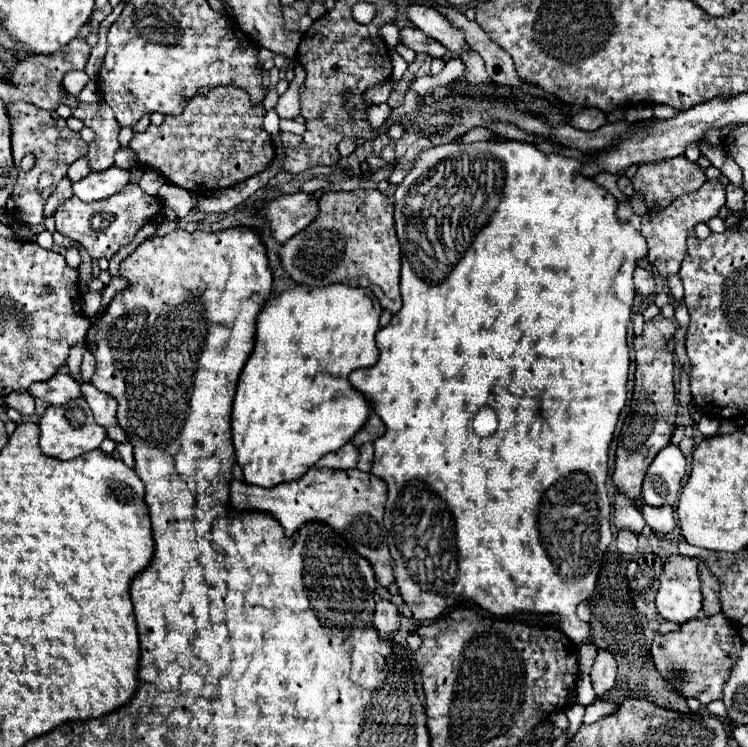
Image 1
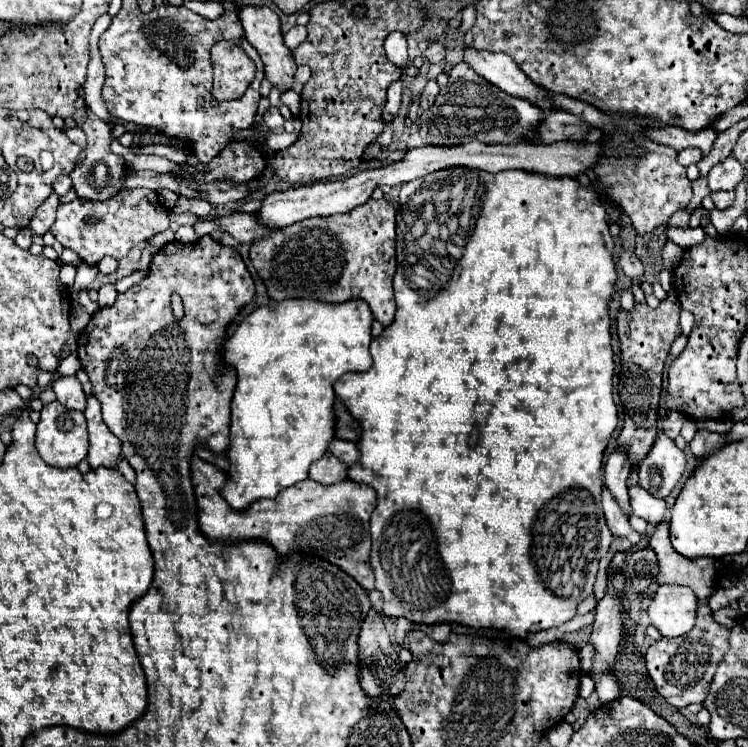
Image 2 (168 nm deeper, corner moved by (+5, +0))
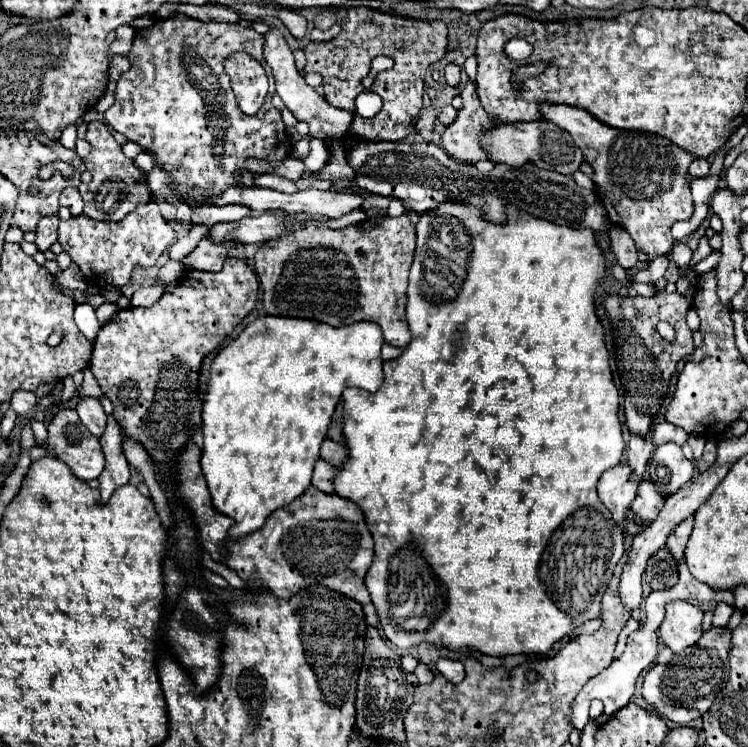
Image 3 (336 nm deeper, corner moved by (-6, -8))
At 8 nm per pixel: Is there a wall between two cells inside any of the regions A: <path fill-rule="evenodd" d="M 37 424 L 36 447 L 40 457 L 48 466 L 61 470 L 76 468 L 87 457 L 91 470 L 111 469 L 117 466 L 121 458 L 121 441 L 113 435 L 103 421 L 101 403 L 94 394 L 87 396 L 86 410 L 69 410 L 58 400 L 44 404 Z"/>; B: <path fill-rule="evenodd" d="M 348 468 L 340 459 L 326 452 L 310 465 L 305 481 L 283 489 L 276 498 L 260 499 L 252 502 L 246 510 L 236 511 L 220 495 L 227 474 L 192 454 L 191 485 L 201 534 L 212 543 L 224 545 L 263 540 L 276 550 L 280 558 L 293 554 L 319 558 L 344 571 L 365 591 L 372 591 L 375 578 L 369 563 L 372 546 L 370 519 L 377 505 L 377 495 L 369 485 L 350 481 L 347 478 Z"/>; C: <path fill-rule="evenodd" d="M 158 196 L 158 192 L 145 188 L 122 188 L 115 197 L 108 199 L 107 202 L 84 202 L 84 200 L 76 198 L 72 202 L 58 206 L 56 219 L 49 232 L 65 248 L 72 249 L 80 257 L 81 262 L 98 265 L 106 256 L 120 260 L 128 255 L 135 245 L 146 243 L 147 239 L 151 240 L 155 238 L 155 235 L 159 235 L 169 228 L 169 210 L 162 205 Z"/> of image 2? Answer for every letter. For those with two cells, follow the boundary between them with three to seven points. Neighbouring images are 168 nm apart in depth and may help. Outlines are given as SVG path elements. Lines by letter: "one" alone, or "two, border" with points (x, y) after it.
A: two, border (83, 412), (88, 433), (87, 456)
B: two, border (308, 478), (316, 480), (321, 484), (331, 484), (346, 478)
C: one

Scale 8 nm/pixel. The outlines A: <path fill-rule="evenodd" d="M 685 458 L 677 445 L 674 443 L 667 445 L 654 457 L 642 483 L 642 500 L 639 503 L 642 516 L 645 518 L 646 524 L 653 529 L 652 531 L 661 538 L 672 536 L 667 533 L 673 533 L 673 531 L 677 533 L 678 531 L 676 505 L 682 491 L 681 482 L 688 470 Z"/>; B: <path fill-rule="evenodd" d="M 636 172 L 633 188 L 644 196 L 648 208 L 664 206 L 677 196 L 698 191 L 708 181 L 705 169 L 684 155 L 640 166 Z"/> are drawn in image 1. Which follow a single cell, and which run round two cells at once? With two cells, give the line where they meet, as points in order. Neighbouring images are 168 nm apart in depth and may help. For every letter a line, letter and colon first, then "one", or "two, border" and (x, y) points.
A: two, border (641, 502), (643, 501), (651, 506), (671, 504), (675, 508)
B: one

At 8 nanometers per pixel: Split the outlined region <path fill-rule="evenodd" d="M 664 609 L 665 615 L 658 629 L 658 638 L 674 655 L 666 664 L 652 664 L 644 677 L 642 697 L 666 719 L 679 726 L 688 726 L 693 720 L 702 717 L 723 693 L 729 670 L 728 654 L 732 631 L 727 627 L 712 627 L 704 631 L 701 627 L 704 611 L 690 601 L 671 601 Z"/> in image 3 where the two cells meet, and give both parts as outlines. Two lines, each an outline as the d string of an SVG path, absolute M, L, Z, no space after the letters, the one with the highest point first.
M671 601L665 605L663 622L658 629L658 638L674 654L683 652L686 647L695 645L703 636L704 611L690 601Z
M712 627L704 631L695 645L674 654L666 664L652 664L642 684L642 697L645 702L653 705L659 714L679 726L688 726L693 720L702 717L723 693L729 670L731 641L732 631L727 627Z

